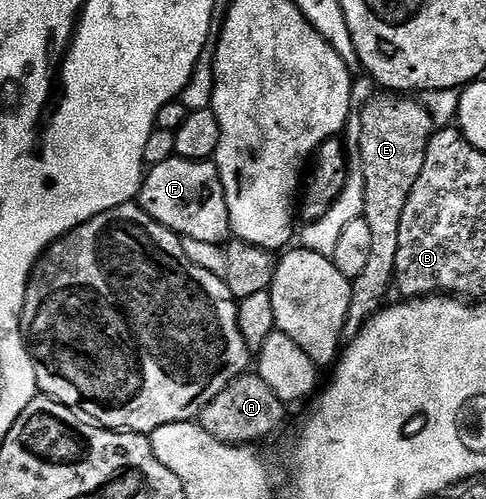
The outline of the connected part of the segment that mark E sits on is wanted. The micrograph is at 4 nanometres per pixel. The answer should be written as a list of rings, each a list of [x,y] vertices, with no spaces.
[[[373,94],[360,105],[361,143],[359,164],[365,175],[365,215],[371,226],[371,255],[359,278],[351,281],[349,309],[345,319],[348,331],[356,334],[376,312],[386,307],[389,288],[395,284],[395,254],[399,254],[399,222],[403,222],[403,206],[415,190],[423,158],[435,125],[420,99],[405,94]]]

